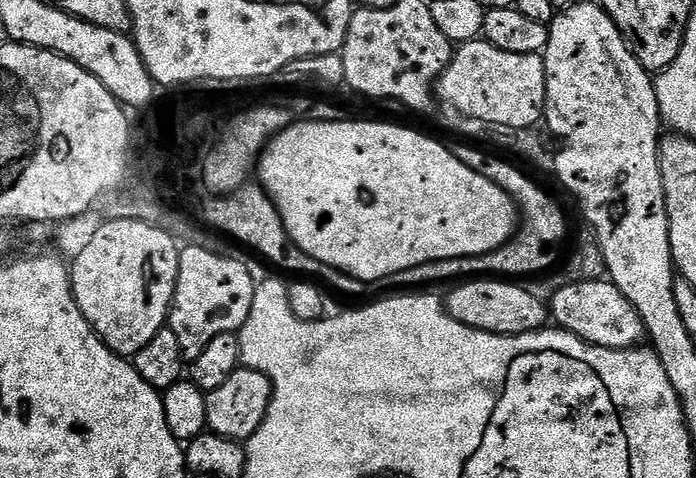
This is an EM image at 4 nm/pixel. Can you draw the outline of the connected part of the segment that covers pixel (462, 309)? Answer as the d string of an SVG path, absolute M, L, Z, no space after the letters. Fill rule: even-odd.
M472 278L467 282L460 282L455 285L456 288L449 296L446 296L446 307L448 315L453 316L458 322L470 326L474 330L482 330L490 334L499 336L517 336L527 332L538 332L545 327L550 320L550 308L547 303L544 304L528 288L523 288L523 283L509 282L504 278Z

